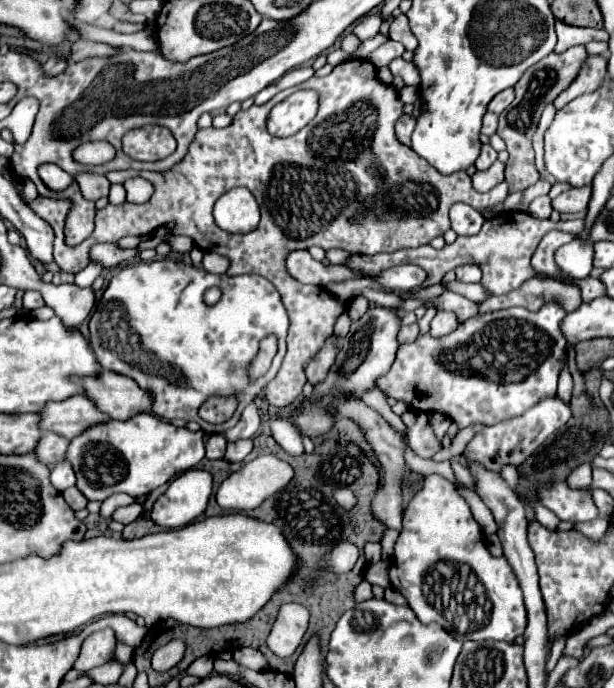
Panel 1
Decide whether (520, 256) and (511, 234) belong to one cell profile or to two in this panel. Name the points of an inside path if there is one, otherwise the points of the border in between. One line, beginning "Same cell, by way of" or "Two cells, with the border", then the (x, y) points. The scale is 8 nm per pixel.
Same cell, by way of (517, 254)

